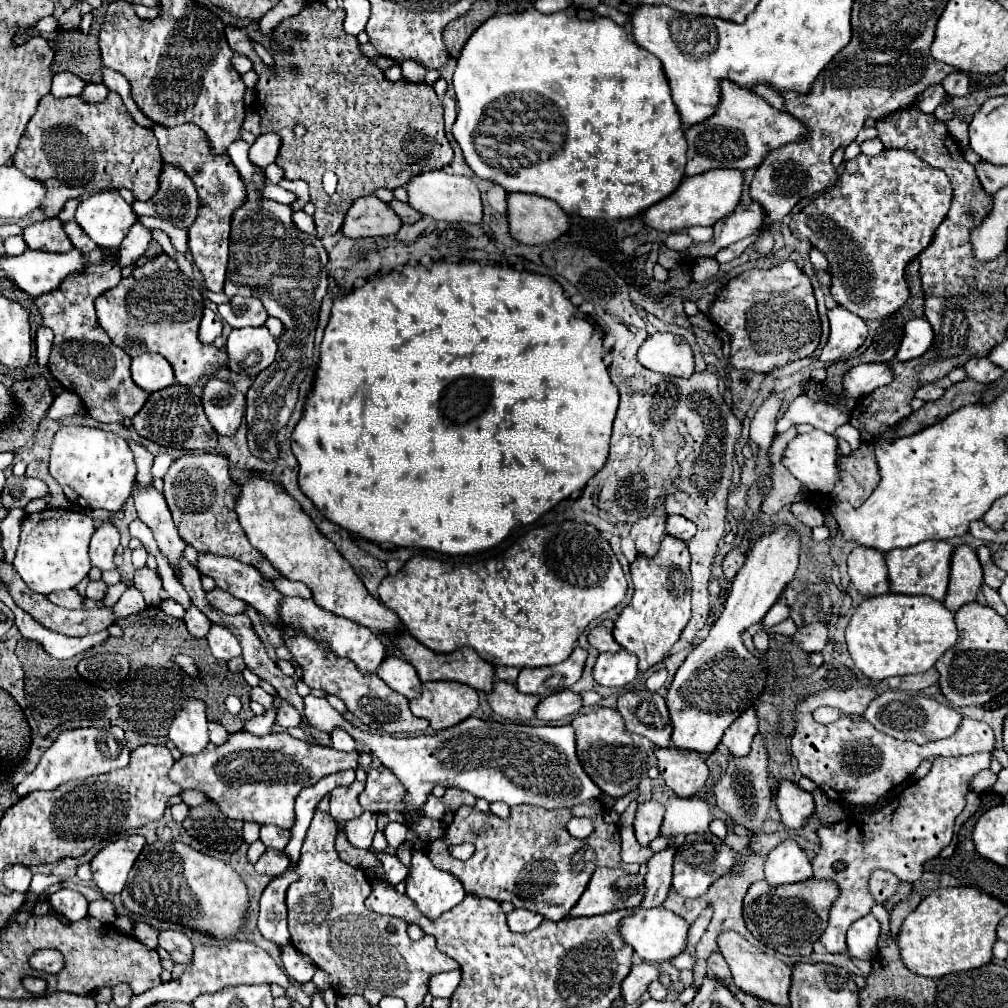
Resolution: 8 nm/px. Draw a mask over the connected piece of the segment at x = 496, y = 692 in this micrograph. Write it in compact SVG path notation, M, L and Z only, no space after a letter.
M494 680L492 692L486 694L490 708L506 720L532 720L540 698L532 694L520 694L514 684Z

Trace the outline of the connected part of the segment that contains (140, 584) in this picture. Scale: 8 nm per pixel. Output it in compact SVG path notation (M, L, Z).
M147 566L136 570L133 581L134 586L142 592L147 606L159 606L161 603L160 578L154 570L150 570Z

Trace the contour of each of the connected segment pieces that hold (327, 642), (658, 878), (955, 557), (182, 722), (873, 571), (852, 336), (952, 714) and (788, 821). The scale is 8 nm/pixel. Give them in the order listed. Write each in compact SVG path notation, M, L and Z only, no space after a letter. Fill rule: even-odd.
M284 596L280 612L282 612L282 620L284 622L290 622L290 624L306 630L312 638L316 638L324 646L328 646L336 656L350 658L352 662L356 662L356 666L362 672L376 672L378 664L388 656L388 648L382 644L382 640L376 634L372 634L372 630L368 630L366 626L354 624L354 622L350 622L346 618L340 618L340 616L316 606L312 600Z
M670 838L670 844L666 850L656 852L648 860L648 874L646 874L646 896L640 904L640 908L654 908L660 906L672 886L672 862L676 852L676 838Z
M962 544L954 550L950 562L950 582L944 606L950 612L956 612L962 604L972 602L982 586L982 566L978 562L976 552Z
M188 698L174 718L168 738L176 744L182 754L198 754L208 744L208 728L206 728L206 704L198 698Z
M854 546L848 556L848 576L858 592L876 596L888 592L888 568L884 554L866 546Z
M836 306L828 310L828 322L830 338L820 354L822 362L836 362L840 358L848 358L864 344L868 328L860 316Z
M888 690L888 692L880 694L868 706L864 718L880 732L894 736L896 740L910 740L916 744L926 744L932 740L936 742L936 740L950 738L962 722L962 716L954 708L940 704L940 702L924 696L922 692L912 694L912 692L900 692L900 690Z
M780 780L774 792L774 804L782 816L782 824L790 830L798 830L806 824L814 812L812 794L802 790L796 782Z

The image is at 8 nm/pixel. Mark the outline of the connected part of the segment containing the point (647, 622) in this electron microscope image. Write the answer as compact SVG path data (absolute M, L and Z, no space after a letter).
M666 536L656 558L648 560L638 556L636 562L630 564L630 574L634 596L614 622L612 636L624 650L638 656L638 668L646 672L664 662L690 620L690 554L686 542Z

